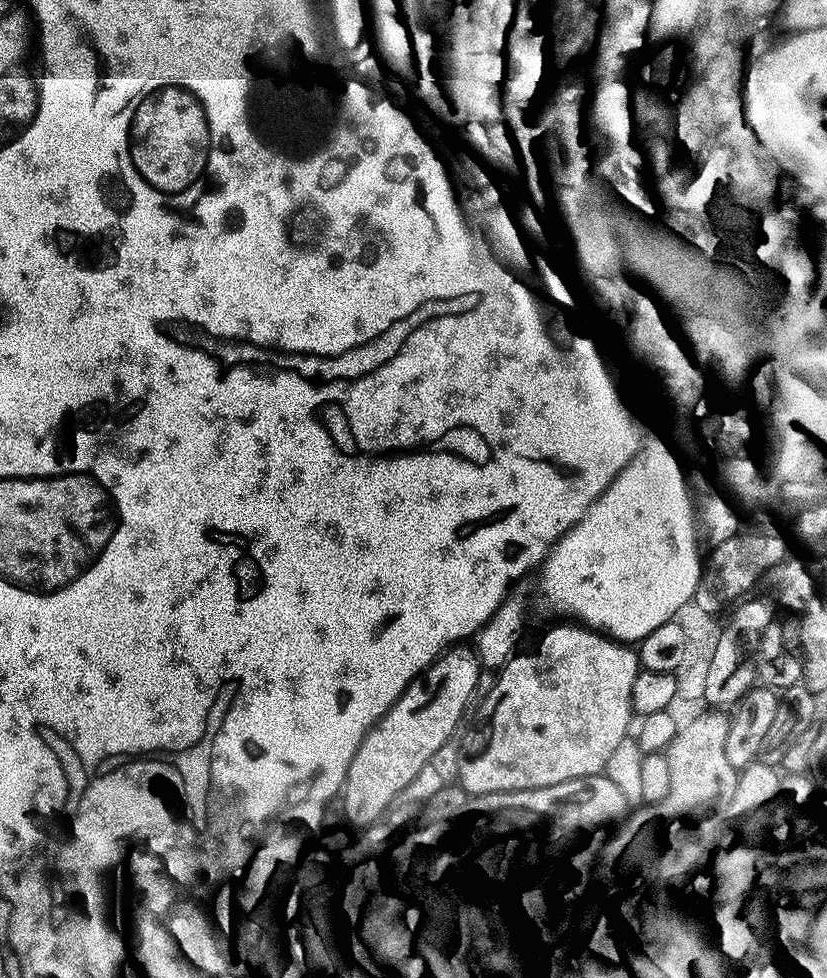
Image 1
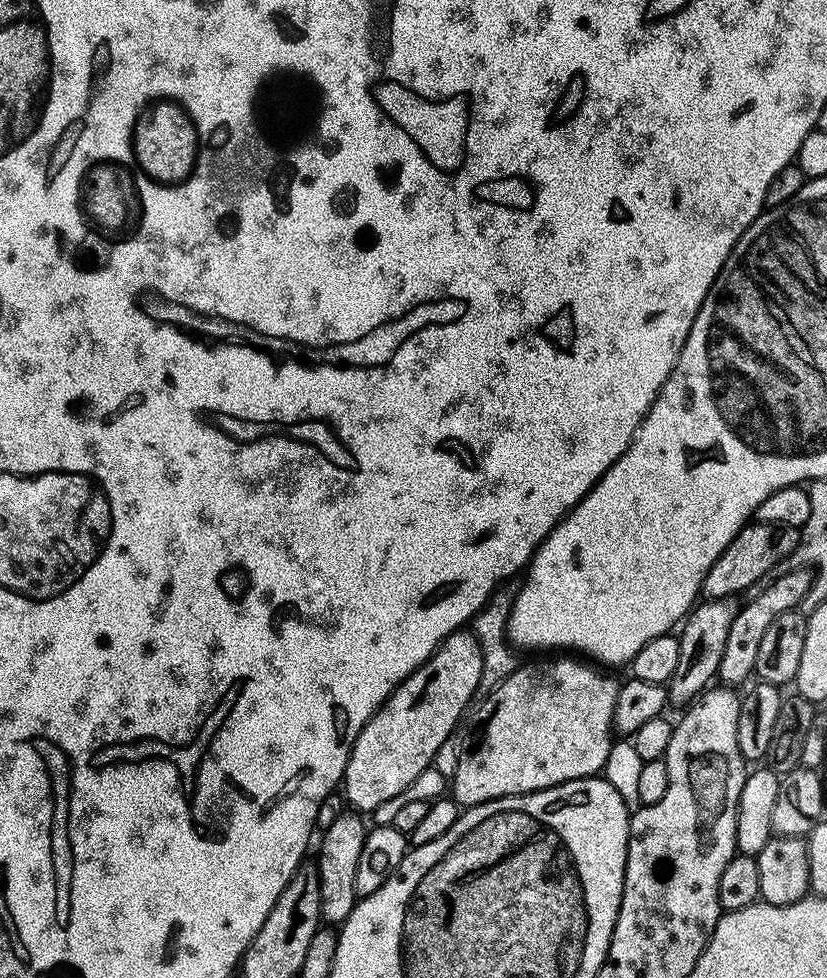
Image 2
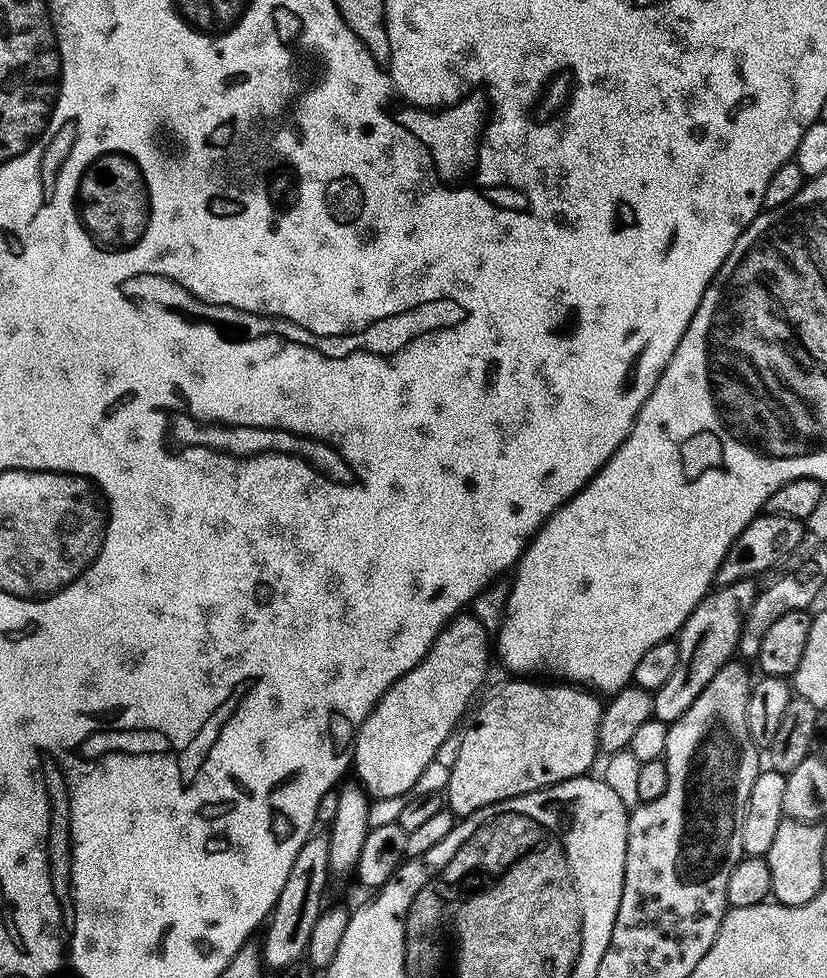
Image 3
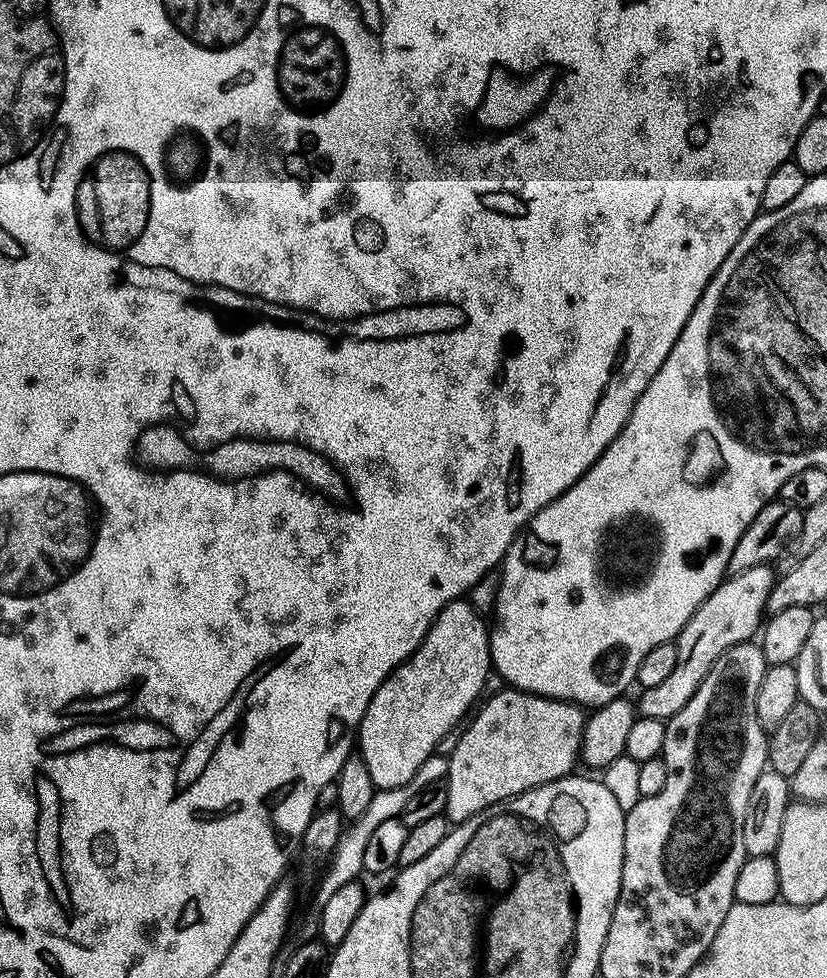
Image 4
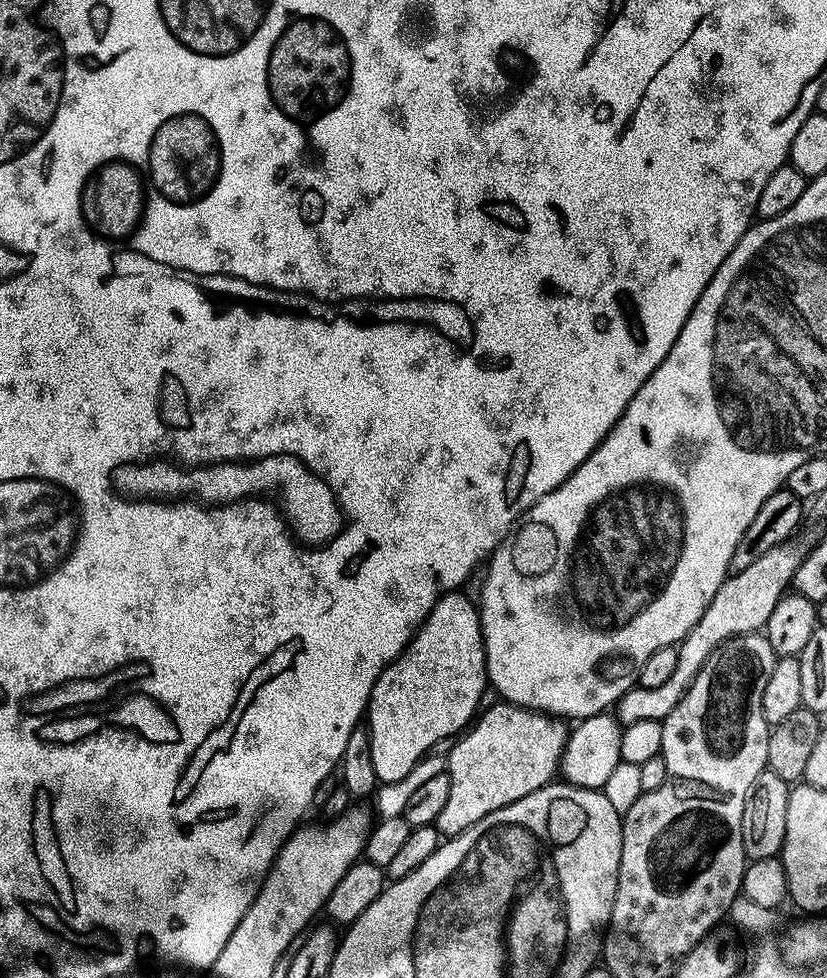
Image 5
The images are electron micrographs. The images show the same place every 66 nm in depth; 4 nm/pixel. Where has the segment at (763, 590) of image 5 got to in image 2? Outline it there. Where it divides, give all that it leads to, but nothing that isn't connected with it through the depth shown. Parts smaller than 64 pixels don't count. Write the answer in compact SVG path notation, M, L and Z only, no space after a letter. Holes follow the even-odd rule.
M732 598L704 600L697 603L683 621L678 632L680 637L678 670L674 670L672 679L666 685L668 699L673 705L675 703L687 705L689 702L695 701L717 679L722 654L726 650L726 640L730 638L730 626L738 611L736 603L737 601Z

